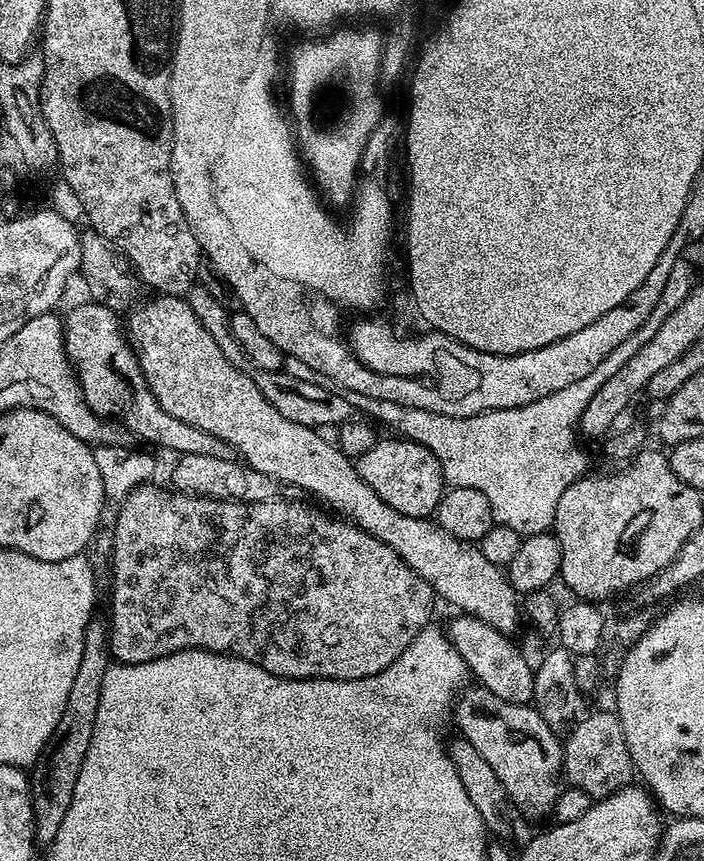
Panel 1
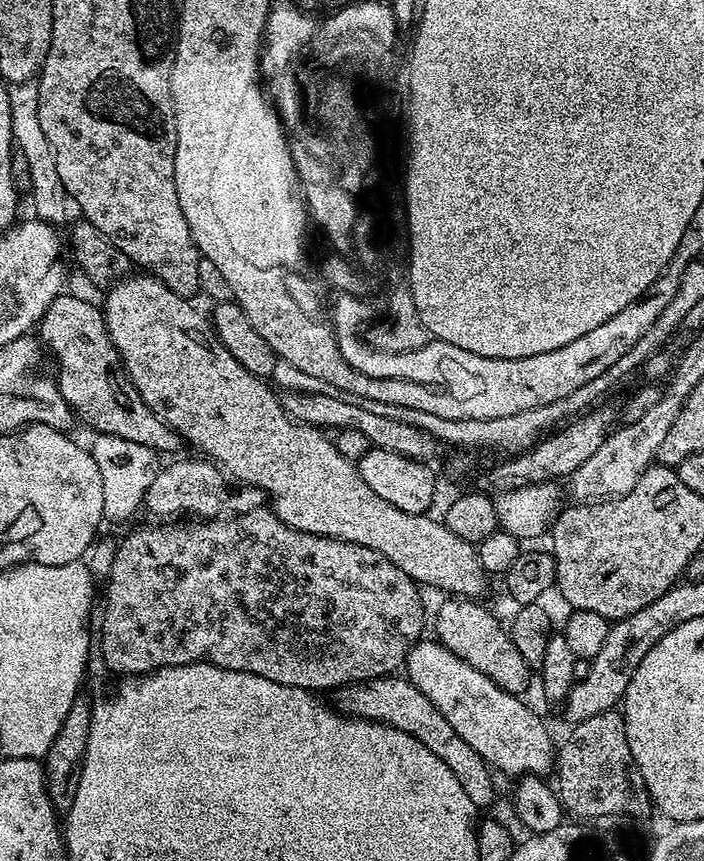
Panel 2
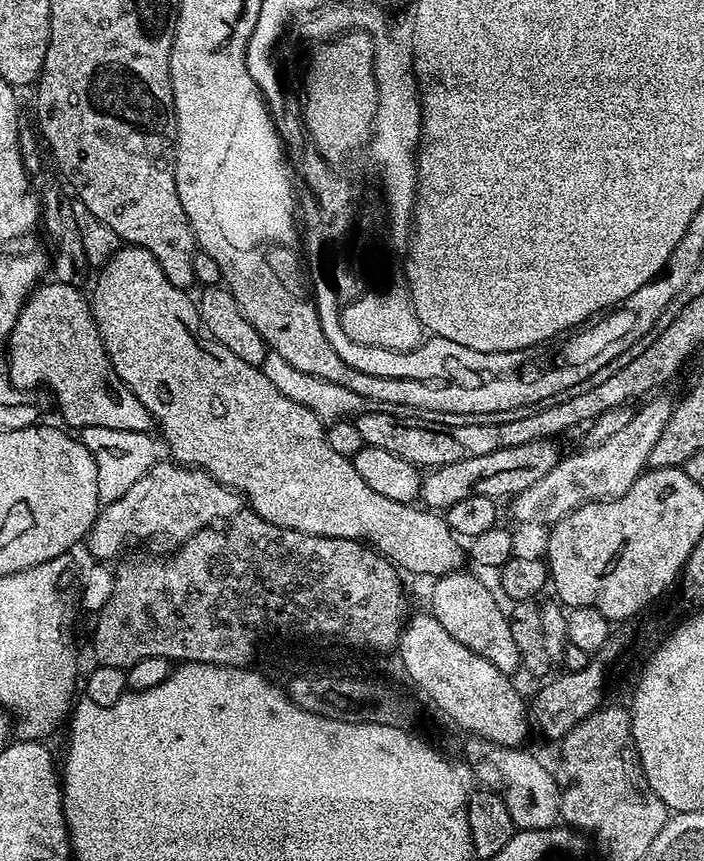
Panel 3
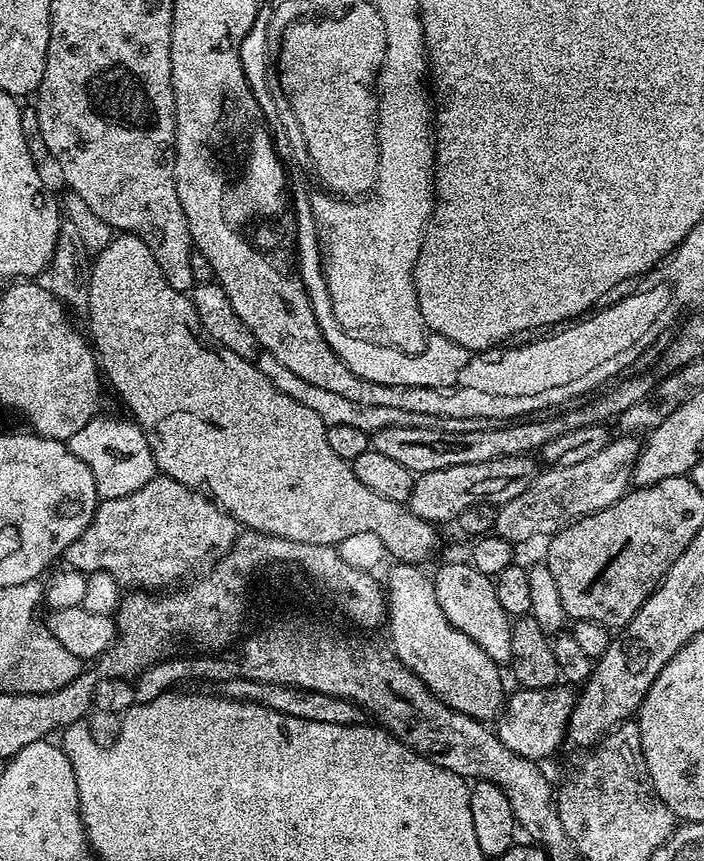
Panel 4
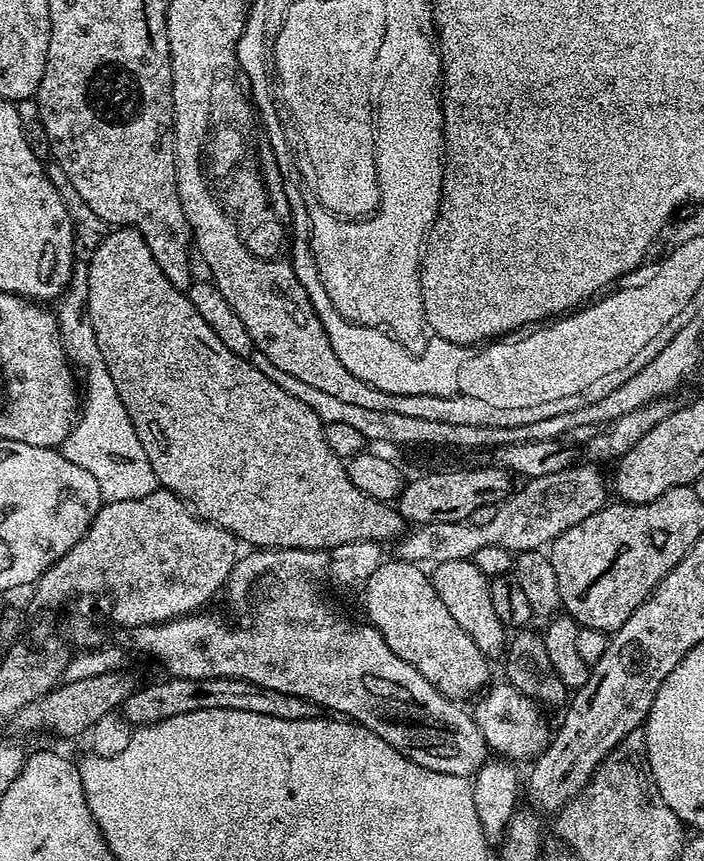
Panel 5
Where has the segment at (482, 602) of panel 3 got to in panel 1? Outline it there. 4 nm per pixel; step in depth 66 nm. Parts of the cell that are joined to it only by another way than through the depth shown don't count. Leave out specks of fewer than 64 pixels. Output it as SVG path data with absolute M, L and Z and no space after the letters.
M460 614L457 617L454 643L474 680L476 676L475 683L506 702L529 703L534 696L535 671L533 665L528 665L527 658L520 653L519 646L512 638L494 630L494 626L482 622L477 616Z

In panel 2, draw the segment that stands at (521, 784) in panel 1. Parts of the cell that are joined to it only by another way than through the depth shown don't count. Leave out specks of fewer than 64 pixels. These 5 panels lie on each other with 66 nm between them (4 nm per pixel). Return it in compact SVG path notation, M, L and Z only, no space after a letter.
M424 638L412 645L412 649L408 651L407 668L407 679L411 680L412 685L418 690L422 690L422 694L426 694L426 698L430 698L430 702L434 702L434 706L440 711L442 718L446 718L446 722L450 722L450 726L454 726L454 730L458 730L462 742L467 742L469 746L474 746L478 750L478 754L486 761L489 768L497 773L505 772L506 775L512 776L511 778L543 777L548 774L544 772L550 771L551 773L553 771L554 744L552 748L552 736L548 733L543 718L538 713L531 712L523 704L523 699L520 696L510 694L499 688L494 682L490 682L490 678L486 678L486 674L474 670L474 666L470 666L465 660L458 658L458 654L454 654L445 644L435 638Z

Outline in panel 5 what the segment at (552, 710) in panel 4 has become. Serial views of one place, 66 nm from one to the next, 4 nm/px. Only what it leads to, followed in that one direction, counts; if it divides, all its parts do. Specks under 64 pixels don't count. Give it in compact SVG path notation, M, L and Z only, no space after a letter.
M501 682L497 688L489 687L479 697L476 708L471 709L478 730L482 730L482 738L493 753L507 758L512 762L520 760L535 761L536 757L548 749L550 739L550 727L544 717L545 709L536 701L526 698L518 690L514 690L511 684Z

